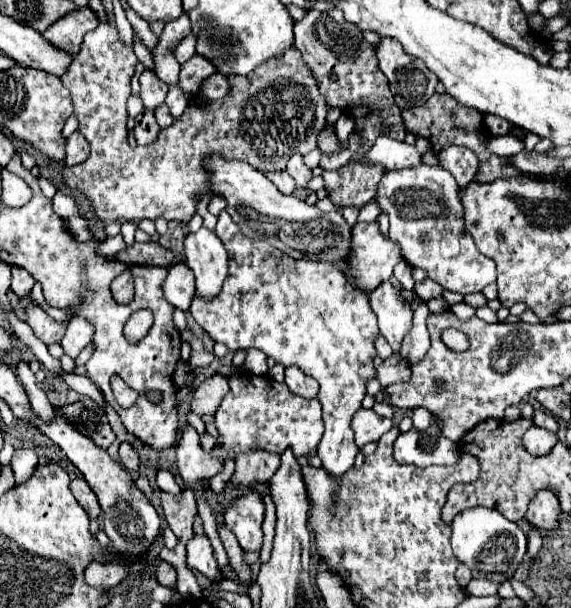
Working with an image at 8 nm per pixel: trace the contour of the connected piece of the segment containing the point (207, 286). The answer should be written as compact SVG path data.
M201 227L197 233L189 233L183 241L185 263L193 269L197 279L197 293L205 299L215 297L221 291L227 277L229 255L215 231Z

